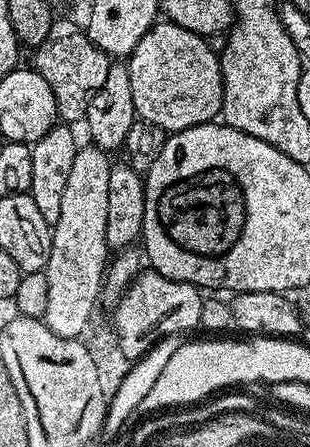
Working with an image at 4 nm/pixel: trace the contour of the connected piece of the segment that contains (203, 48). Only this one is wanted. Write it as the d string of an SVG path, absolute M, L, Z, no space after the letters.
M165 19L155 21L128 58L135 114L143 121L156 123L156 127L166 130L167 134L211 124L222 112L222 62L216 49L210 45L213 44L199 33Z

